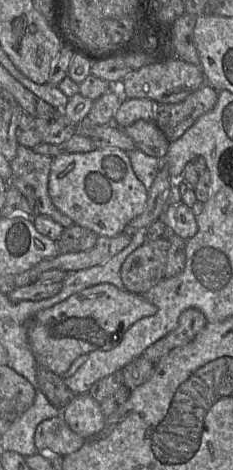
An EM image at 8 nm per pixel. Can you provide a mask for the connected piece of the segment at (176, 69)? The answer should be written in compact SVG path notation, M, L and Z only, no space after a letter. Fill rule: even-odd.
M171 57L162 62L152 62L129 73L123 80L123 93L130 98L150 99L156 103L179 103L206 83L200 67L180 58Z

